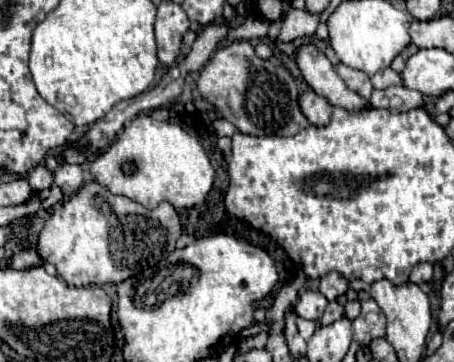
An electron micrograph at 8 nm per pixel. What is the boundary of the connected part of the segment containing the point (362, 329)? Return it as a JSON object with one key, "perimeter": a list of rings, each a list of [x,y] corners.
{"perimeter":[[[372,298],[362,302],[362,312],[352,322],[352,330],[354,330],[354,340],[360,346],[368,346],[372,340],[386,336],[386,316]]]}

